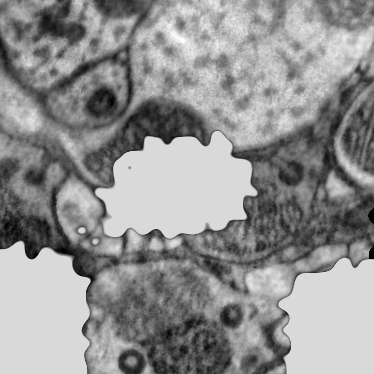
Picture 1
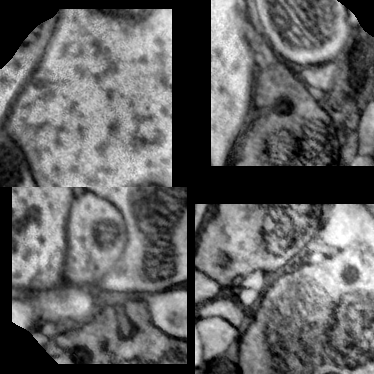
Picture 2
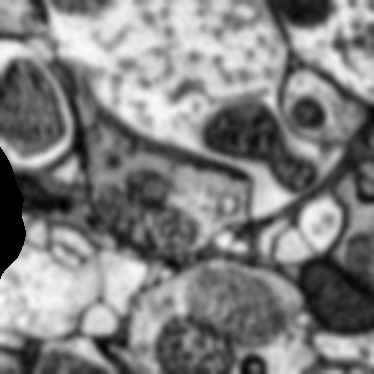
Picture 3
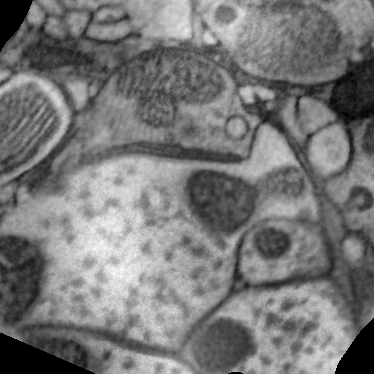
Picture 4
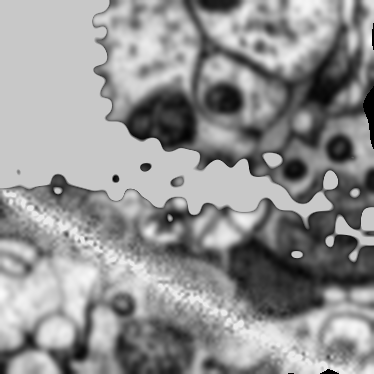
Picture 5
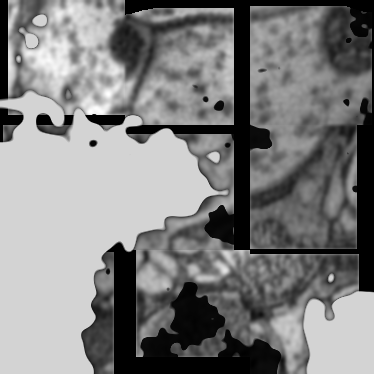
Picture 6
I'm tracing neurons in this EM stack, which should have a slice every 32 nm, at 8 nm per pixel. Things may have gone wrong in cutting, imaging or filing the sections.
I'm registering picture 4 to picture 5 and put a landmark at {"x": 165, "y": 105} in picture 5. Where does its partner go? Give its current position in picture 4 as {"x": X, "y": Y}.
{"x": 218, "y": 216}

